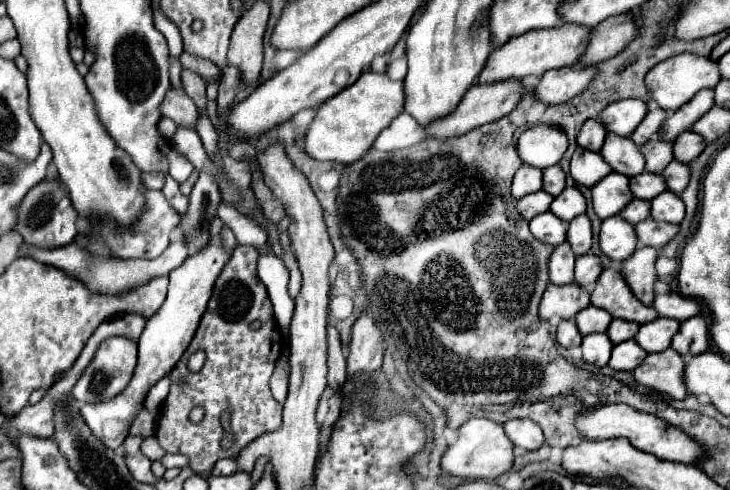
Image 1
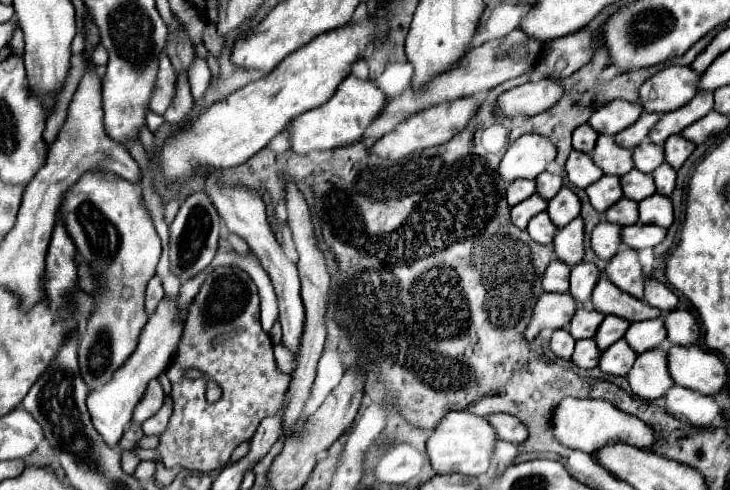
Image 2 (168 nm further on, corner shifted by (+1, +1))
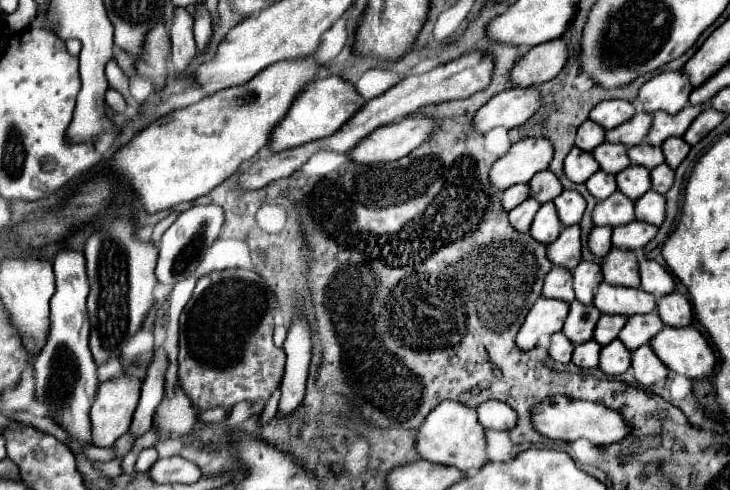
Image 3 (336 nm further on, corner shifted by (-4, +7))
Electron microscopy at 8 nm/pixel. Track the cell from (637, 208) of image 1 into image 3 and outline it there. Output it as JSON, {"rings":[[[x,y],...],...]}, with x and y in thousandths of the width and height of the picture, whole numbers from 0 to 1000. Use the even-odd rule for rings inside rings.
{"rings":[[[842,390],[837,402],[818,414],[812,431],[815,459],[845,463],[845,459],[859,459],[862,451],[870,451],[870,414],[851,390]]]}

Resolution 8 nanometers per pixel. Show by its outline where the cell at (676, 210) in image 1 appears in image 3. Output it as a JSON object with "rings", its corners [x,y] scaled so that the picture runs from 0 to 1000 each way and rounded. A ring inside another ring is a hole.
{"rings":[[[889,386],[878,406],[870,410],[870,443],[873,451],[884,451],[903,463],[911,451],[911,418],[911,402]]]}

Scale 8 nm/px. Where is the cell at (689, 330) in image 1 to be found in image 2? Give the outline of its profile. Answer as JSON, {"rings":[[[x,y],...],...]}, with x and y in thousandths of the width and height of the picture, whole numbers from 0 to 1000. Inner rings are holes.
{"rings":[[[923,631],[910,639],[910,663],[915,676],[915,696],[921,704],[948,704],[956,692],[956,659],[940,631]]]}

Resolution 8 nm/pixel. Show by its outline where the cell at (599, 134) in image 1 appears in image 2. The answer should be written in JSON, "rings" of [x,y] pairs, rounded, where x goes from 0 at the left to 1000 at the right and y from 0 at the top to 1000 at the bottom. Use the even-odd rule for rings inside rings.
{"rings":[[[795,255],[786,267],[786,304],[808,312],[816,296],[816,284],[819,284],[819,271],[808,255]]]}

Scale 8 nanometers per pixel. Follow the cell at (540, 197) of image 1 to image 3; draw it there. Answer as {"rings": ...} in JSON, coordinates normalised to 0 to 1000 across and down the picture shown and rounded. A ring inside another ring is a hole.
{"rings":[[[730,406],[716,410],[714,418],[708,418],[705,427],[697,431],[697,455],[700,455],[708,471],[725,471],[727,451],[730,451],[733,435],[738,431],[738,422],[741,422],[738,410],[730,410]]]}

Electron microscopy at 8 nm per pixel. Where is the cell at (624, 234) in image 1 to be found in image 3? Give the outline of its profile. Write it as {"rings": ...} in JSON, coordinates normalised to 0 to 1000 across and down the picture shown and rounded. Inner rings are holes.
{"rings":[[[826,459],[826,463],[812,463],[810,480],[807,480],[807,508],[818,520],[818,524],[829,524],[837,512],[837,471],[840,463]]]}

